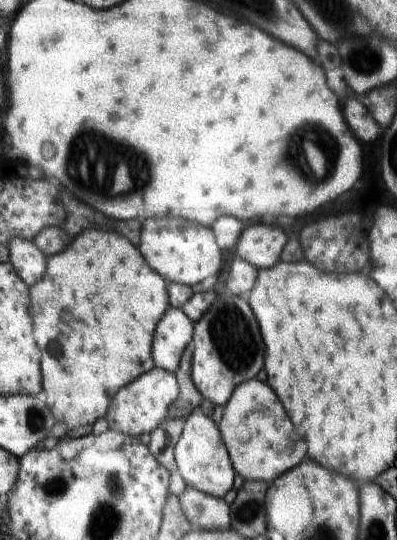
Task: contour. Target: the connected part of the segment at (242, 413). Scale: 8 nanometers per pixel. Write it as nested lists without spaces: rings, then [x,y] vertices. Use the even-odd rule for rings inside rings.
[[[258,379],[240,384],[236,397],[232,397],[232,401],[228,400],[228,405],[224,406],[219,426],[235,472],[244,480],[264,480],[270,484],[300,465],[300,461],[306,457],[306,445],[298,437],[298,431],[280,405],[276,393]]]

